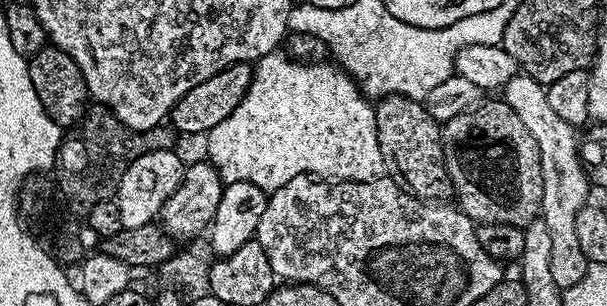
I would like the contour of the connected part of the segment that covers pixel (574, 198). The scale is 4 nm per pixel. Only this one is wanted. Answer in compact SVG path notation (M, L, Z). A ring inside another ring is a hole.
M518 73L503 88L503 101L519 113L519 121L527 125L527 133L535 137L535 145L539 145L541 172L543 173L543 201L540 218L545 219L548 232L551 233L551 277L555 285L562 289L583 281L587 269L591 265L579 245L579 237L575 237L575 219L590 202L591 184L581 168L579 154L579 135L563 117L551 110L545 96L546 88L529 75Z

